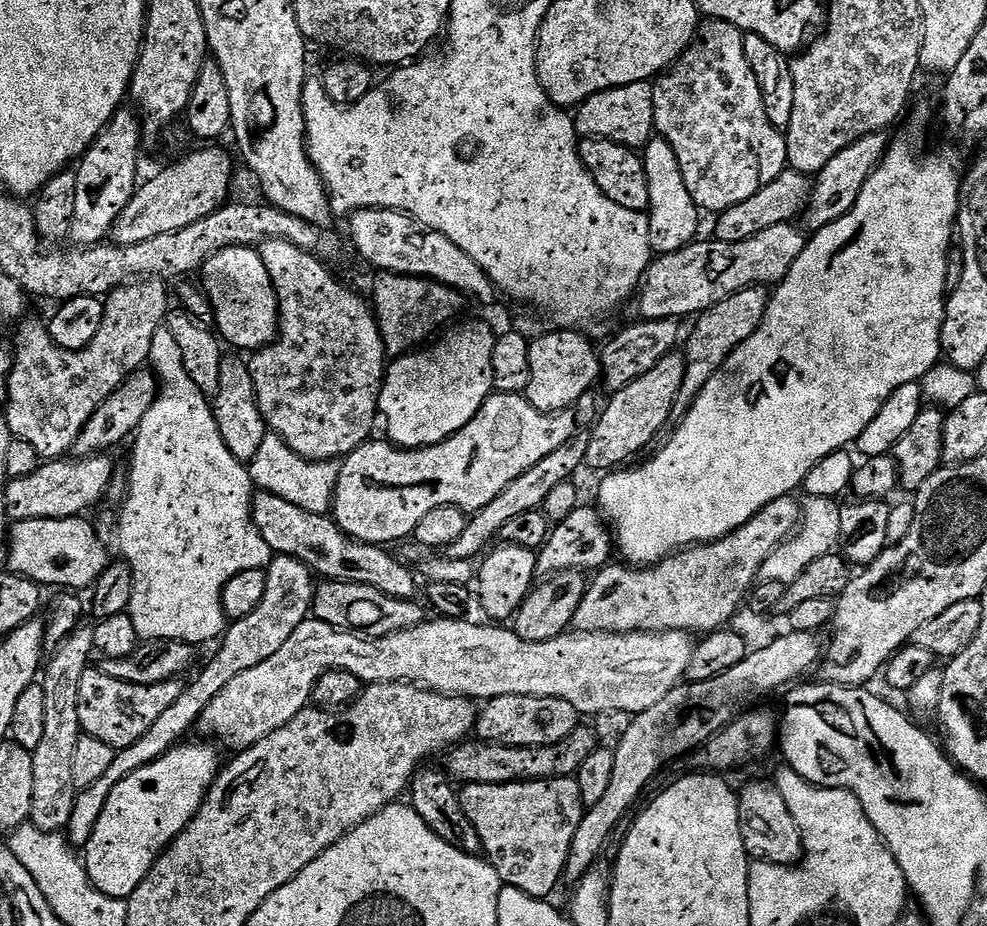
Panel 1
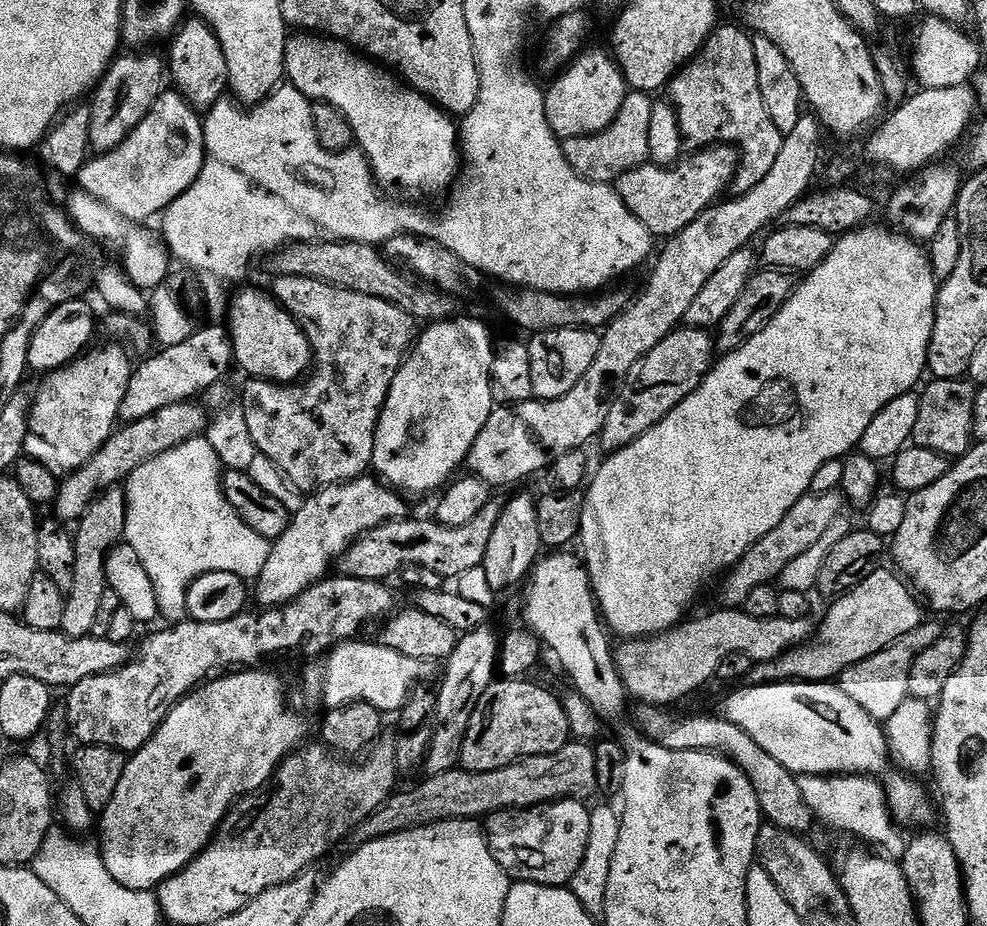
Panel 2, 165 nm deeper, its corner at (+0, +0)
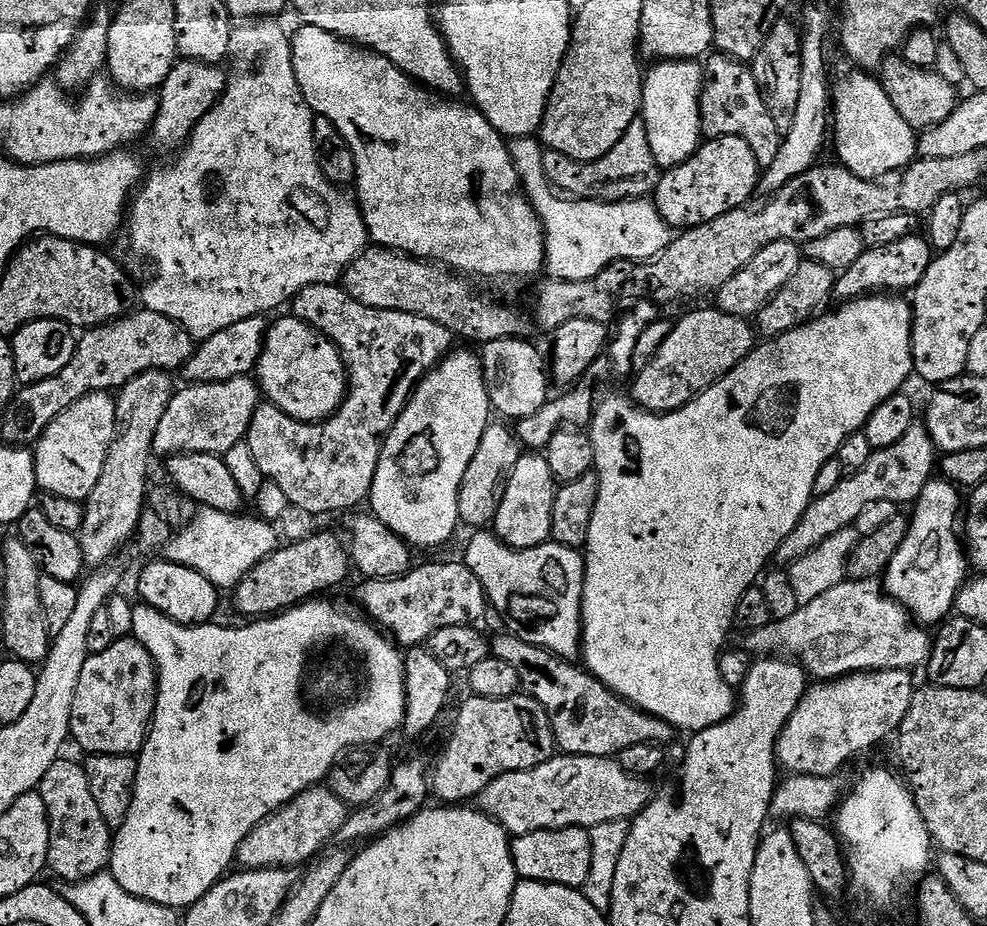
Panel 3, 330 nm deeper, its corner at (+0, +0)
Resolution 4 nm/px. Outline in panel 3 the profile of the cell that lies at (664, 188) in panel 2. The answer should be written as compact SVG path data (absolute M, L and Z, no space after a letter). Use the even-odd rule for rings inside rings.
M713 136L705 139L689 160L681 160L661 175L654 193L654 203L658 214L668 223L669 229L687 230L710 223L714 218L735 208L745 207L752 195L757 195L762 169L754 158L754 150L746 146L742 138L733 136Z

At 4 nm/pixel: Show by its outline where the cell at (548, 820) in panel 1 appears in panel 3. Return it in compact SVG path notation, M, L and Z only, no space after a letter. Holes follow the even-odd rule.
M586 828L562 830L538 830L534 834L522 834L512 840L512 857L520 880L533 880L543 884L561 884L567 888L583 889L590 878L591 831Z

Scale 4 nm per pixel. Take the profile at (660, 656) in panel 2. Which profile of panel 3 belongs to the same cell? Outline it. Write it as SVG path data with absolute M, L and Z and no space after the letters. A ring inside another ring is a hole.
M845 578L841 584L834 586L834 590L826 590L826 594L822 594L822 598L814 598L814 602L809 604L800 605L800 609L794 614L790 614L790 618L785 620L773 620L771 624L767 624L764 628L759 628L753 632L747 633L746 645L747 651L756 658L794 658L795 663L799 664L805 672L808 673L809 677L815 678L820 682L827 682L829 680L835 680L841 676L850 676L858 672L885 672L886 670L902 670L907 673L911 668L923 669L928 662L928 656L932 652L932 641L931 635L927 636L925 629L921 625L917 624L911 616L908 615L906 609L904 609L900 603L887 592L884 591L881 581L875 580L849 580Z

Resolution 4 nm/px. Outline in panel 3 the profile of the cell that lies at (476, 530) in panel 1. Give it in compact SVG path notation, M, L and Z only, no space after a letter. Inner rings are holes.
M316 532L297 544L277 547L236 585L237 610L248 616L244 618L267 618L346 583L350 573L350 548L341 537L340 540L332 532Z

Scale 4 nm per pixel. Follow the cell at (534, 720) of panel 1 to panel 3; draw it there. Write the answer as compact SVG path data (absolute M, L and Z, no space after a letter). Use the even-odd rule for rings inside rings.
M517 694L511 696L510 698L482 698L481 696L469 695L467 697L468 701L461 706L456 712L456 721L452 724L452 733L448 736L448 745L444 748L444 753L437 758L436 764L434 760L434 767L430 772L430 788L434 793L435 799L437 801L443 802L448 806L460 806L465 802L472 802L479 797L482 790L486 790L486 786L490 786L490 782L494 782L494 778L498 778L504 772L521 772L522 770L530 770L534 766L542 766L542 762L552 759L553 756L557 755L558 749L556 746L556 739L554 738L554 730L550 726L550 718L546 714L546 710L542 710L542 706L538 706L538 702L533 696L527 694Z

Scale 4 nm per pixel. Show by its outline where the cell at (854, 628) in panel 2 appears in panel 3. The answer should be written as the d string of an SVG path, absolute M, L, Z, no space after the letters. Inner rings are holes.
M933 478L930 482L926 482L922 494L917 498L910 512L908 537L898 548L898 554L890 558L890 566L882 577L884 591L892 599L898 601L907 610L908 615L921 626L939 625L953 615L958 594L970 576L970 561L966 555L966 544L962 539L961 529L960 532L956 529L959 524L960 527L962 524L960 494L962 494L961 489L949 480Z

